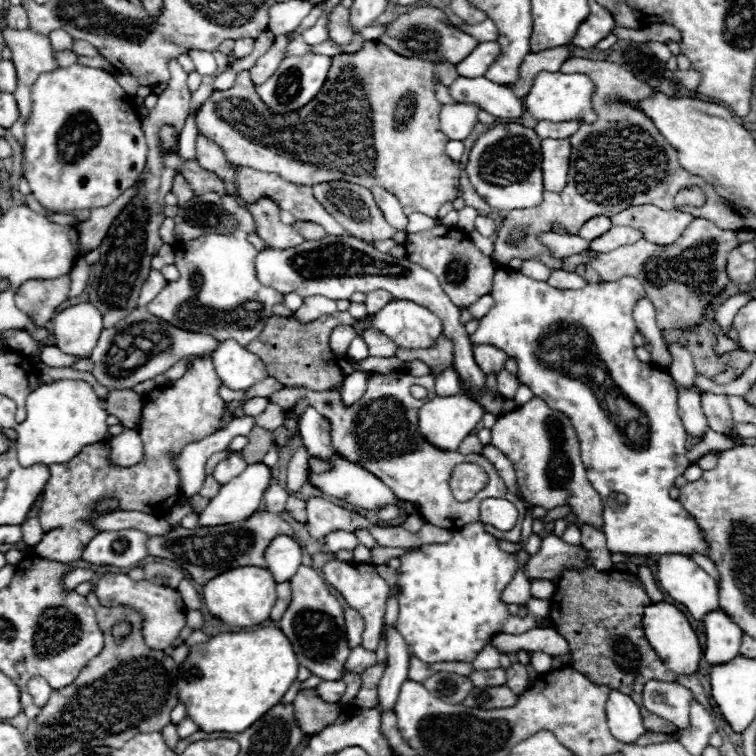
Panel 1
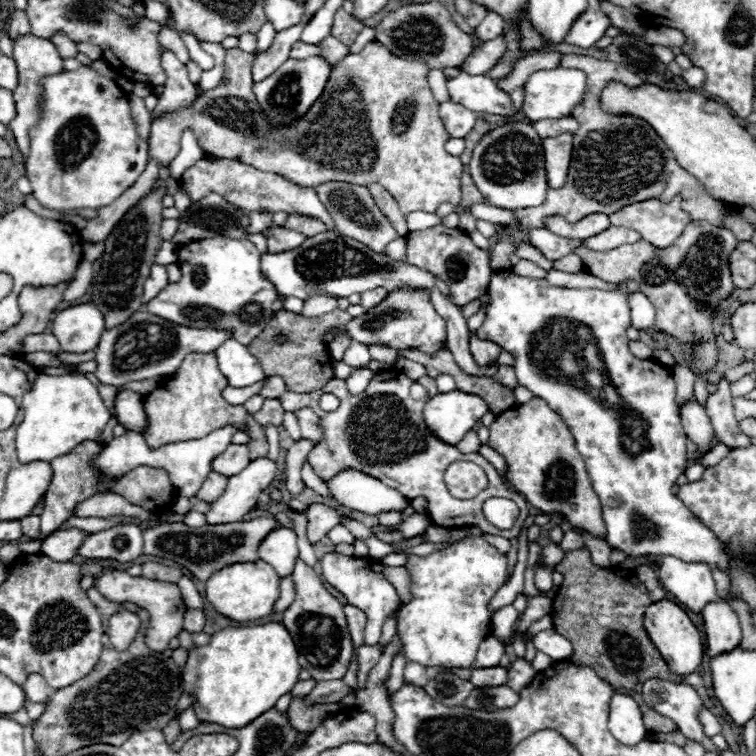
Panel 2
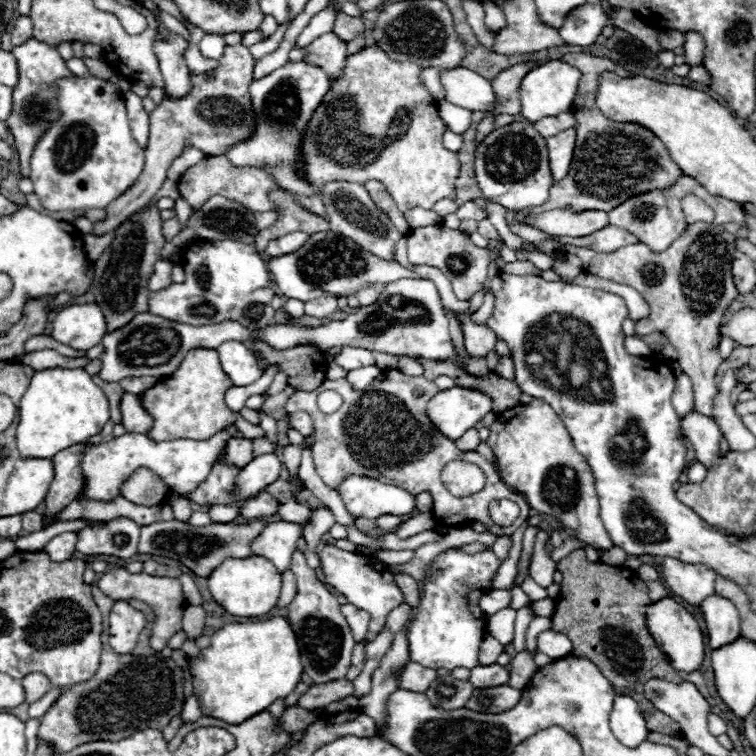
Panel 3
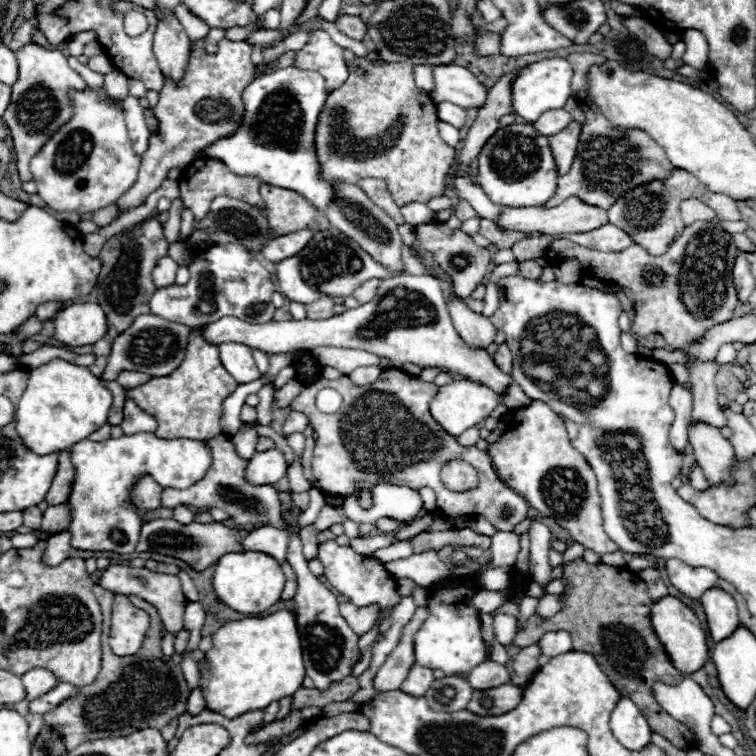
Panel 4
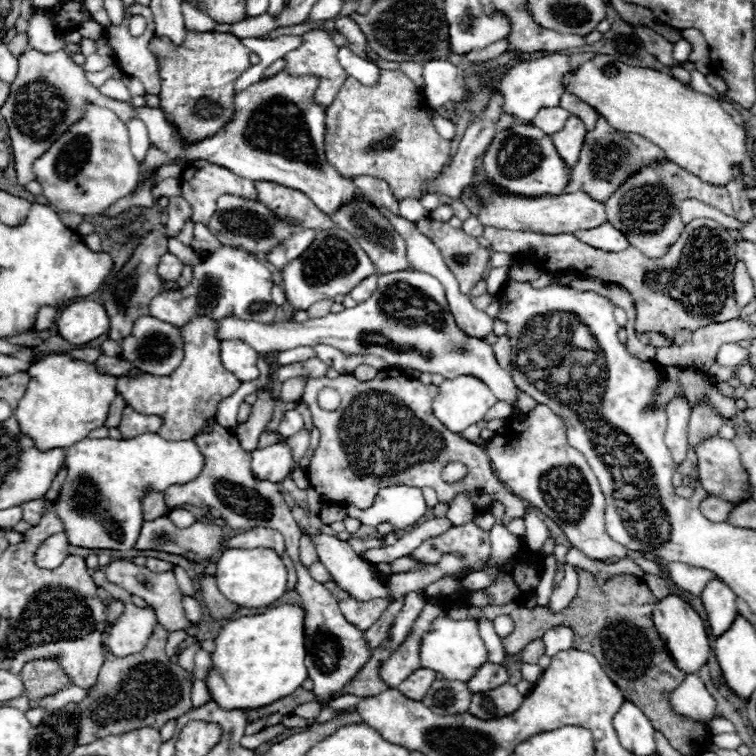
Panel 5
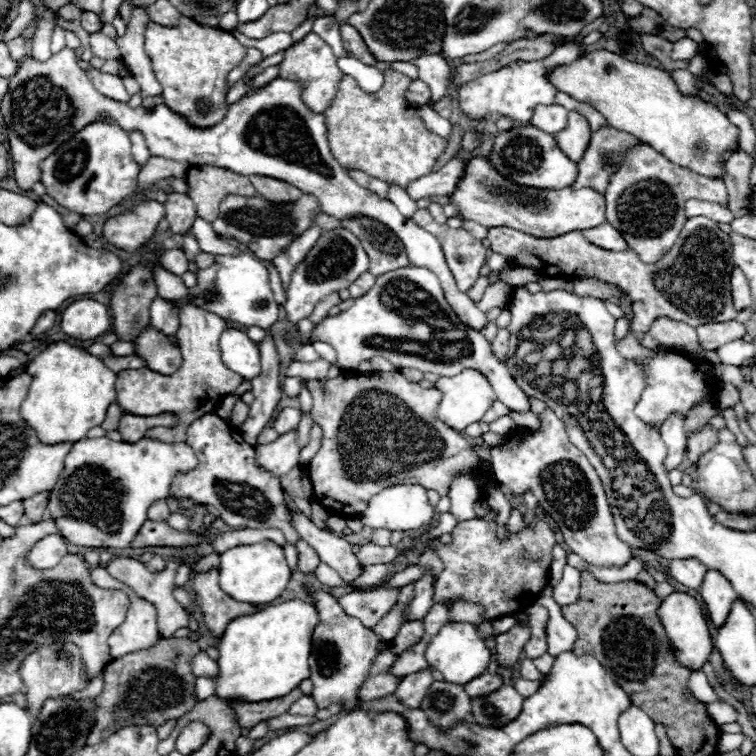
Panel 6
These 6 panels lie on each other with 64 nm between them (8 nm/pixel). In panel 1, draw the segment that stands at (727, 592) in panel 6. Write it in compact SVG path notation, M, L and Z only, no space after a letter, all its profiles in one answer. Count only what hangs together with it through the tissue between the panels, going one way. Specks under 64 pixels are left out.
M722 608L712 610L704 616L704 632L706 632L706 650L704 658L710 664L720 664L732 660L732 656L740 654L742 630Z

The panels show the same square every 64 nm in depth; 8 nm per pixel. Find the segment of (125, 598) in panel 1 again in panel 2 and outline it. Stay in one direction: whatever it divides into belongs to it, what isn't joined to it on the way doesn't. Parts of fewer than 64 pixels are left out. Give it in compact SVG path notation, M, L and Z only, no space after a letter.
M106 570L96 580L96 588L100 590L100 594L104 594L104 598L108 598L112 602L118 602L118 604L120 602L134 602L140 608L146 608L150 612L150 626L146 630L146 644L154 652L164 652L168 648L168 642L182 632L186 604L182 600L178 584L150 580L150 578L144 578L144 576L134 578L128 572L120 572L120 570Z

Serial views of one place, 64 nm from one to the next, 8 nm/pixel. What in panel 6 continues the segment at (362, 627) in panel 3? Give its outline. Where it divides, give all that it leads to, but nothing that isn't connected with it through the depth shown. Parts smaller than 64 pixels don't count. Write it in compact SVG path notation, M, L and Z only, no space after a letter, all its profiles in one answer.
M378 588L372 592L350 592L338 598L338 602L346 614L358 618L362 626L372 628L392 610L392 606L398 600L398 594L400 590Z

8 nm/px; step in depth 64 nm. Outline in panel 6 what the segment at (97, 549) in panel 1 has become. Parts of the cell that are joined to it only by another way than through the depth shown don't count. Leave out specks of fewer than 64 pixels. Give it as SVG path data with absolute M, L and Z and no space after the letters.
M106 436L102 438L84 438L74 442L72 452L68 452L64 470L54 484L48 500L48 514L54 518L58 532L76 546L90 548L126 548L132 538L138 534L140 526L146 522L146 510L154 500L168 498L170 482L176 472L188 472L196 468L198 460L188 444L184 442L156 442L142 438L140 442L114 442Z

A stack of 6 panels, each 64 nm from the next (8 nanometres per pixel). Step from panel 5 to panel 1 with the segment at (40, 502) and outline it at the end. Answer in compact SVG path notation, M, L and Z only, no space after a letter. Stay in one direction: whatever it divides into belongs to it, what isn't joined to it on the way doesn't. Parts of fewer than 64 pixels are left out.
M28 518L20 526L22 526L22 540L28 546L36 546L42 540L44 532L42 532L42 526L40 526L40 520L38 518Z

